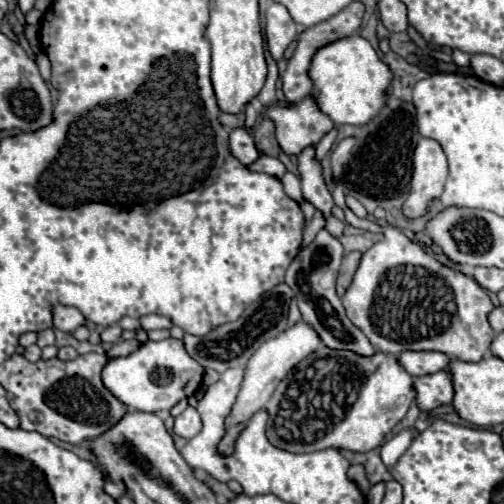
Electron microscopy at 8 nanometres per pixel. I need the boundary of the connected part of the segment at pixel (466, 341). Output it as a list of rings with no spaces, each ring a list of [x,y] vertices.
[[[386,227],[384,239],[362,255],[360,267],[342,303],[350,321],[368,337],[372,347],[384,353],[442,351],[452,359],[480,361],[490,351],[490,341],[494,339],[494,331],[488,323],[488,313],[494,305],[488,293],[472,277],[446,267],[434,255],[426,253],[416,241],[408,239],[404,231],[398,231],[398,227]]]

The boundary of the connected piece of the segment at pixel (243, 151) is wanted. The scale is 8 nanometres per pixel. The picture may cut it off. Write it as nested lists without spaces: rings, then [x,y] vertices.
[[[234,129],[230,133],[230,149],[232,155],[240,159],[244,165],[252,165],[260,157],[252,133],[248,133],[246,129]]]

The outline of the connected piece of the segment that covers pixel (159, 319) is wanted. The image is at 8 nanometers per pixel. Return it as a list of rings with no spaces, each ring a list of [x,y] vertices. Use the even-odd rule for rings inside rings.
[[[142,315],[138,321],[140,321],[142,329],[146,329],[146,331],[170,329],[172,327],[172,321],[168,317],[162,317],[162,315]]]

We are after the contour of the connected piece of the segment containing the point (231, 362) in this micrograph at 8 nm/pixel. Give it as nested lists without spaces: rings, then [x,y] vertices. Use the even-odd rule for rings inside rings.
[[[286,283],[276,285],[272,291],[264,293],[256,303],[248,305],[240,319],[232,323],[224,323],[220,327],[214,327],[208,335],[196,337],[196,335],[184,335],[184,345],[190,357],[194,357],[202,367],[214,369],[218,373],[224,373],[232,367],[244,367],[248,359],[254,355],[254,351],[268,339],[280,335],[288,327],[288,305],[292,299],[292,289]]]

